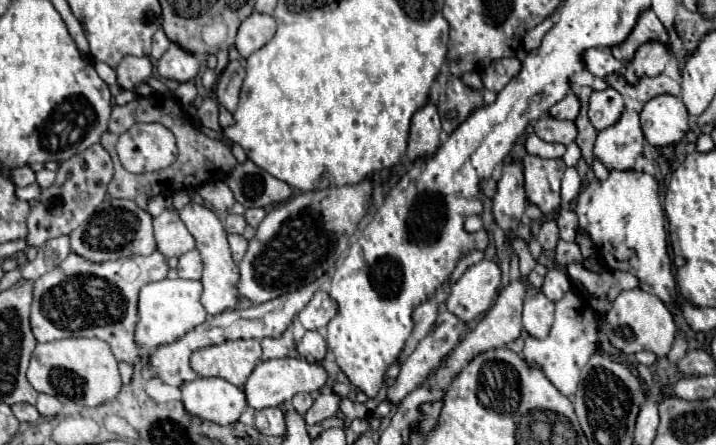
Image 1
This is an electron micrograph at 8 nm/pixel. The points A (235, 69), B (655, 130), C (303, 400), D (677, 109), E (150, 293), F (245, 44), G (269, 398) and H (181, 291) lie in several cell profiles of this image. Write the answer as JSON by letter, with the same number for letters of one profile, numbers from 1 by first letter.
{"A":1,"B":2,"C":3,"D":2,"E":4,"F":5,"G":6,"H":4}

